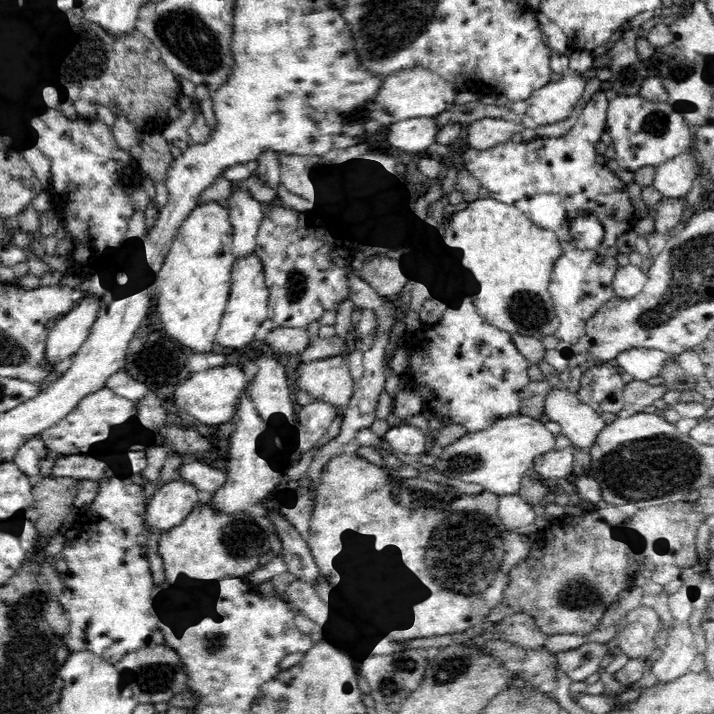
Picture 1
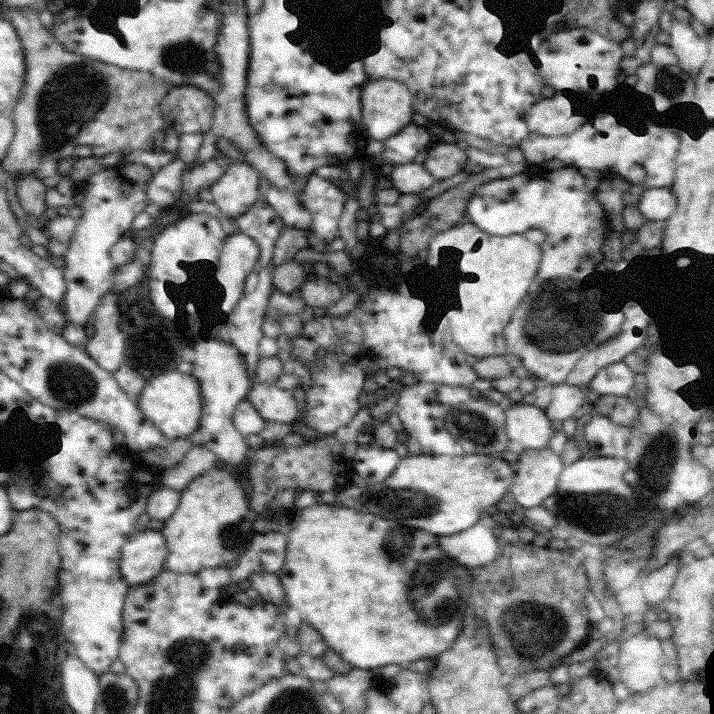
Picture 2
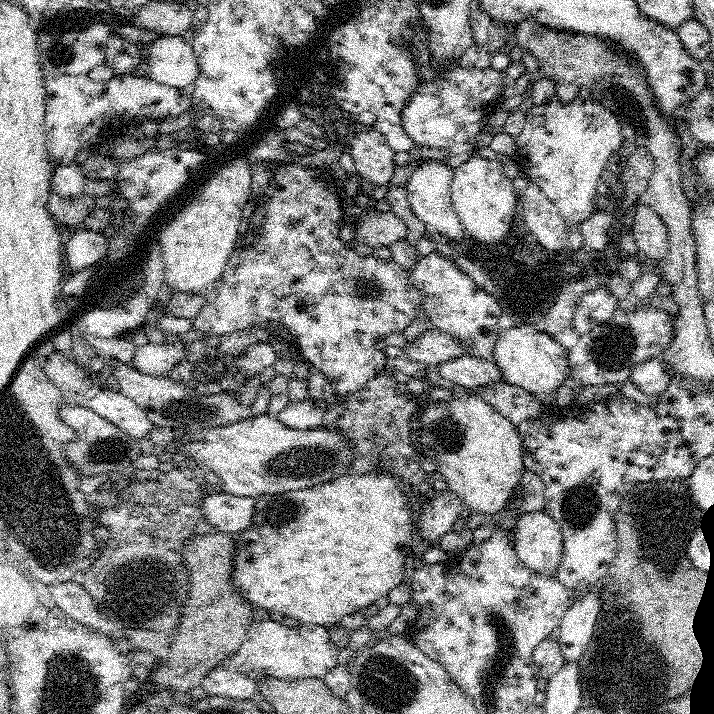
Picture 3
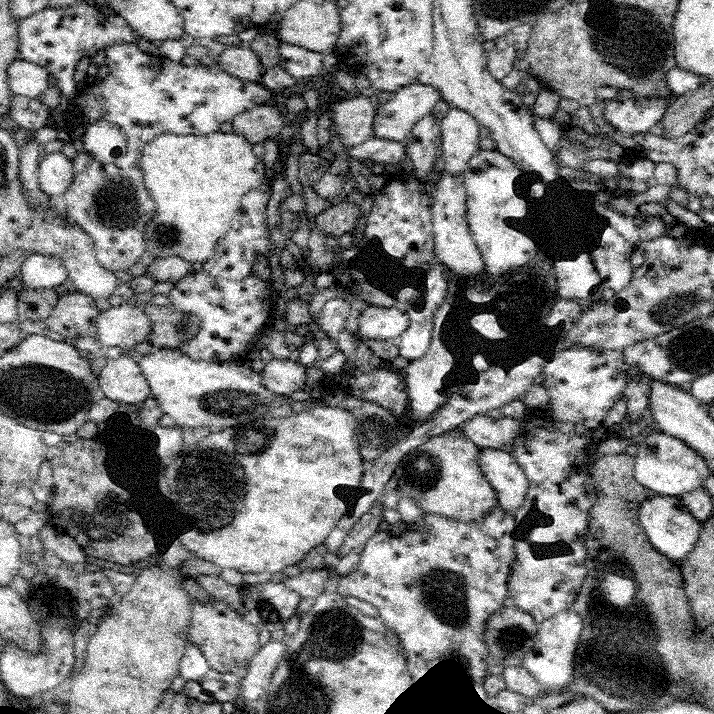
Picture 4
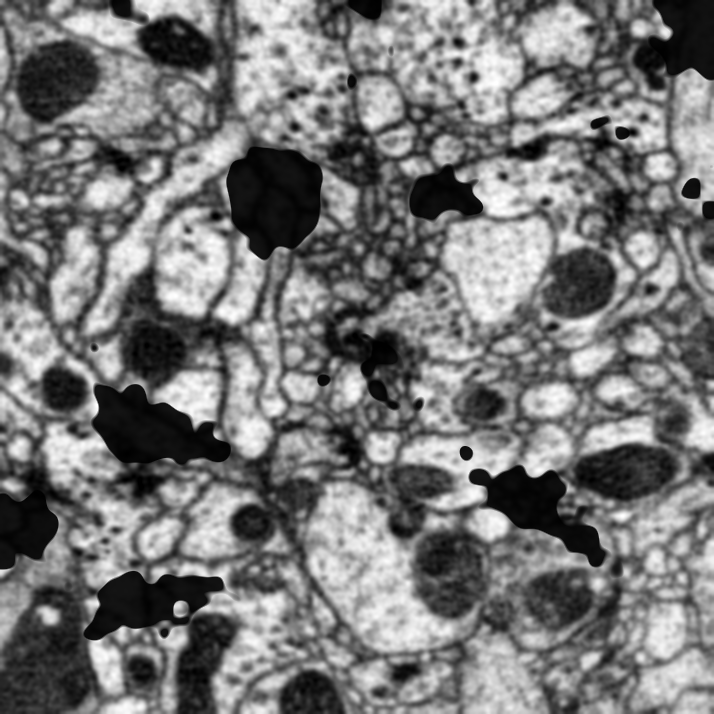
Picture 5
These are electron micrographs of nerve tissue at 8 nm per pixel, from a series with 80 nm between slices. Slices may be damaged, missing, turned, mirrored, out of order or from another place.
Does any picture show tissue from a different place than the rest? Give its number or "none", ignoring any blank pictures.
none

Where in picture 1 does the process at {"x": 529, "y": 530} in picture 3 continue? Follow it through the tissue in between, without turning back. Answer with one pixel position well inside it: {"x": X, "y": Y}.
{"x": 173, "y": 503}

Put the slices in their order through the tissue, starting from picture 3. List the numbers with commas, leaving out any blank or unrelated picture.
3, 2, 5, 4, 1

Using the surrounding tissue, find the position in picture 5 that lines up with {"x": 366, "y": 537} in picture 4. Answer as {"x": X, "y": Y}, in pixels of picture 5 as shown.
{"x": 295, "y": 599}

